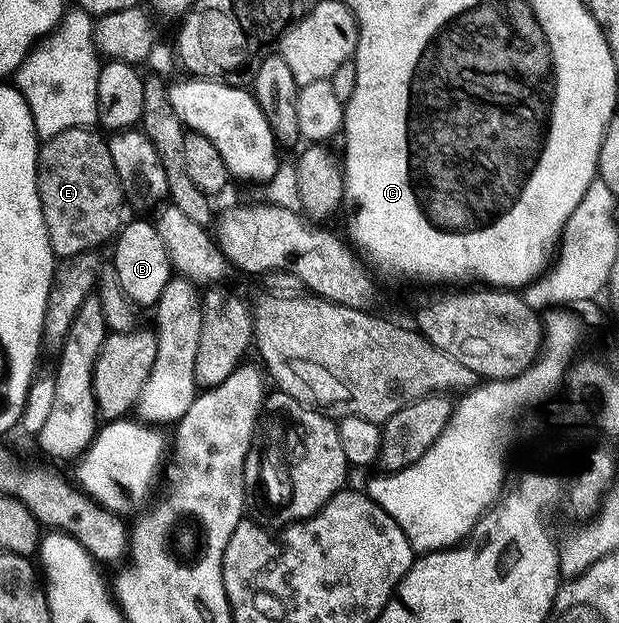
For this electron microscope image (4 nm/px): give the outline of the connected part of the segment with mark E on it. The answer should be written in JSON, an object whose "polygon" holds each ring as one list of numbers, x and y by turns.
{"polygon":[[78,129,65,131,64,134,45,141,38,153,38,189,45,225,48,226,49,242,59,259,97,251,106,243,109,245,124,226,120,212,126,206,126,195,122,179,116,173,115,162,112,161,110,145,101,133]]}

